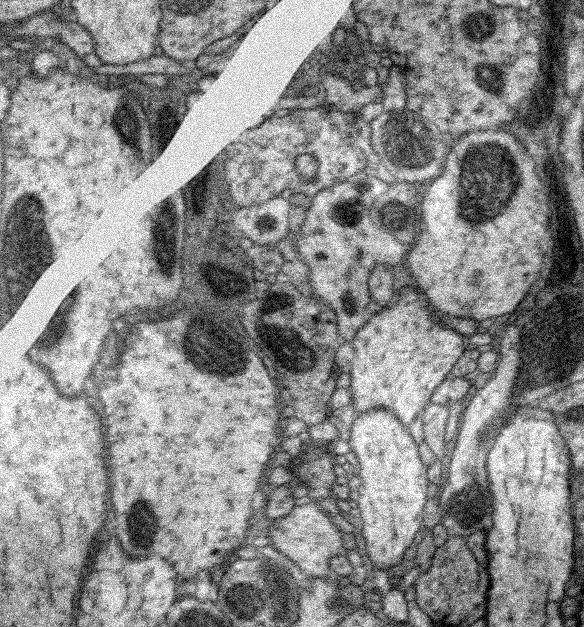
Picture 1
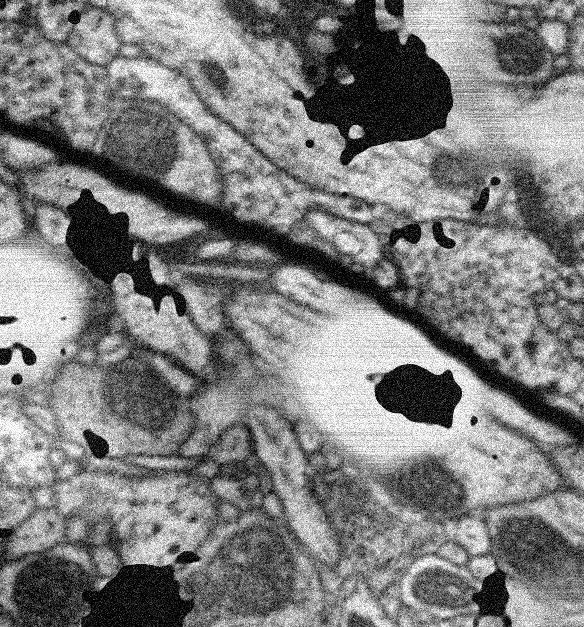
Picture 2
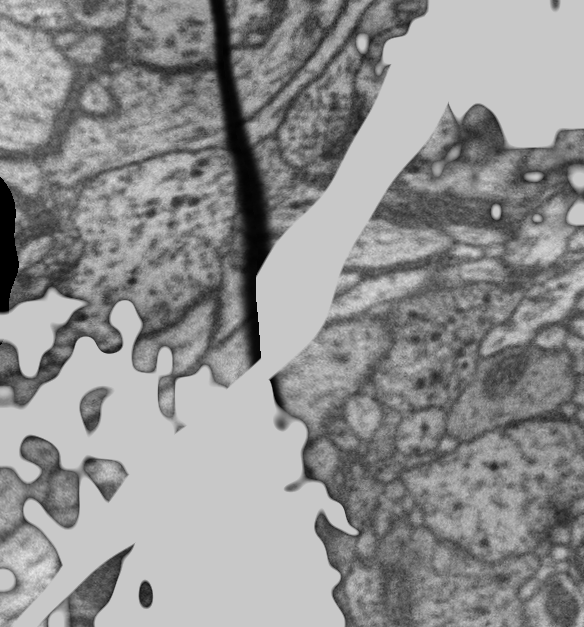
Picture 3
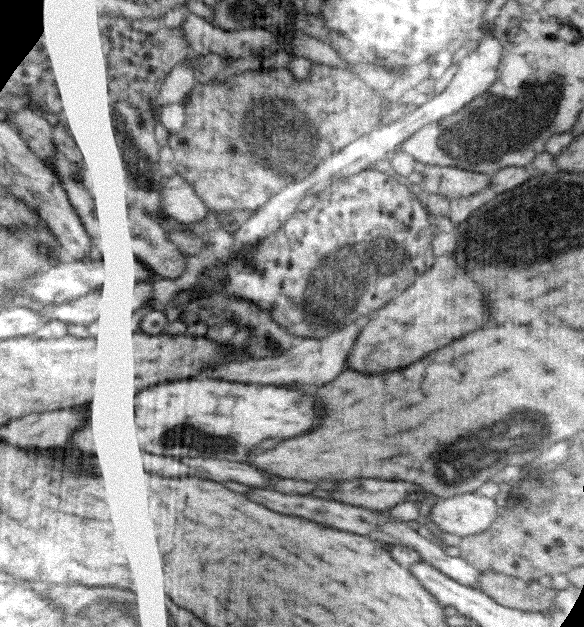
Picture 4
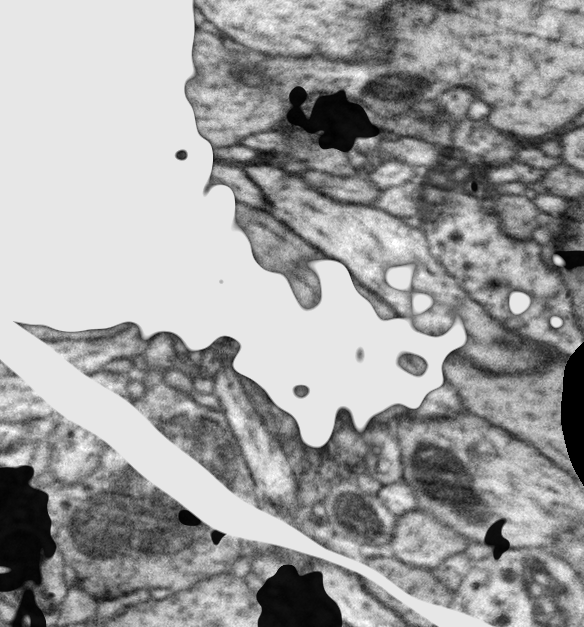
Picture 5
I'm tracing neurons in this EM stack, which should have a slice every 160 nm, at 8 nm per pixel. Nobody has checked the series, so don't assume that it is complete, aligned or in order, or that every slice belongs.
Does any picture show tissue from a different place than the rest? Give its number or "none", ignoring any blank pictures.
1

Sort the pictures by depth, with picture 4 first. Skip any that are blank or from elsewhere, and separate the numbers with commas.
4, 5, 2, 3

